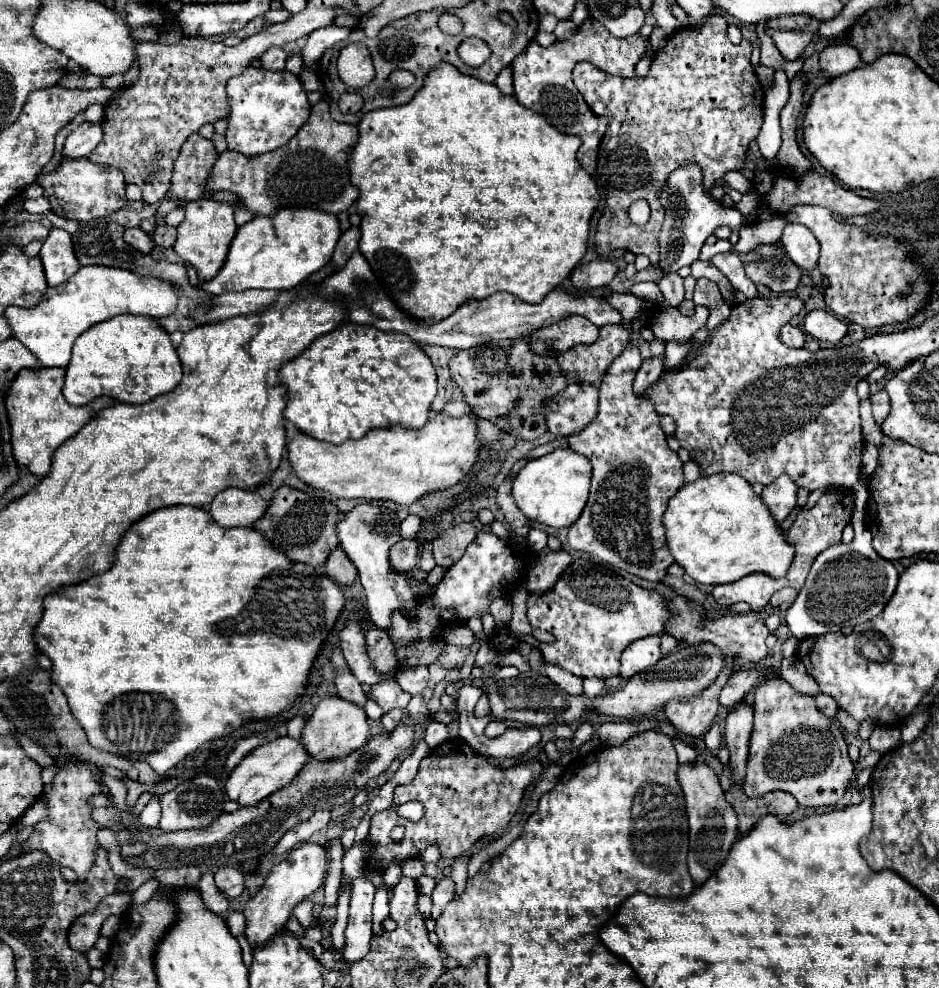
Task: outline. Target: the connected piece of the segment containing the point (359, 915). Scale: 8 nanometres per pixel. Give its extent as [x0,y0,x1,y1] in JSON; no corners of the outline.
[342,882,376,964]

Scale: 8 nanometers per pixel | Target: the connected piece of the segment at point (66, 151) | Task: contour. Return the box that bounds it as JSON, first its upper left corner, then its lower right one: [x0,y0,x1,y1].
[60,122,104,160]

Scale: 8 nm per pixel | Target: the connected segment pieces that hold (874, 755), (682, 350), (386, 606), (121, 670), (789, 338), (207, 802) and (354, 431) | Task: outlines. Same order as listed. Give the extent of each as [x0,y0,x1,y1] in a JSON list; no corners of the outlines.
[[854,750,882,780],[664,338,694,372],[338,502,418,630],[34,506,344,774],[780,324,806,348],[158,774,226,832],[280,322,436,444]]

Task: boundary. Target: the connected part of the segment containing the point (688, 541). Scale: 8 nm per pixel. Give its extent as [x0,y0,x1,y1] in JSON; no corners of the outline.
[664,472,794,584]

